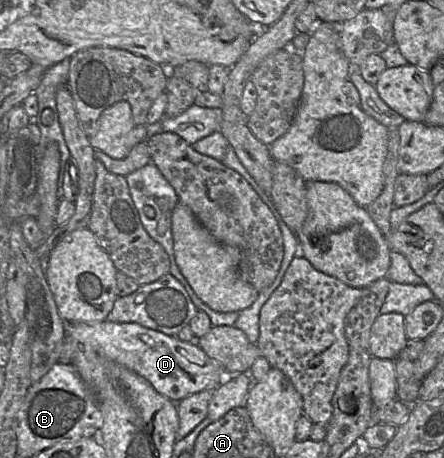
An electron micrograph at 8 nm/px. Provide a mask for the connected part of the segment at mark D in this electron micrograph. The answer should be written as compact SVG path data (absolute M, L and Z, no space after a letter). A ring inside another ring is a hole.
M106 320L91 323L65 321L65 335L82 343L86 350L93 350L100 356L144 377L158 393L175 403L199 391L216 389L226 377L223 367L210 358L196 341L182 341L176 336L166 335L138 323L114 323Z

